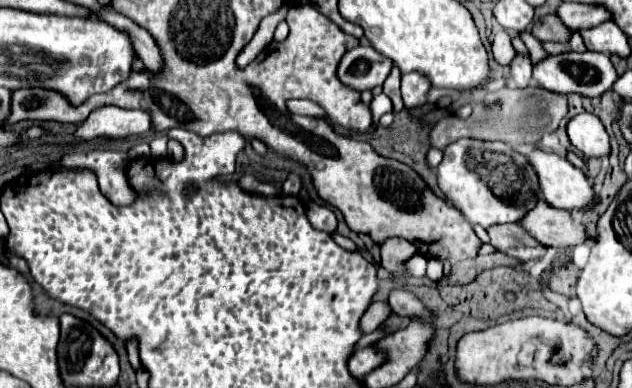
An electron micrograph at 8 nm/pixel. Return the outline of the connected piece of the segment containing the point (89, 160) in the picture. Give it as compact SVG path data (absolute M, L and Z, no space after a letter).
M92 151L92 153L76 153L64 157L58 165L64 167L90 167L96 171L100 181L100 191L114 203L114 205L132 205L136 197L136 189L128 183L126 175L120 169L120 163L128 159L126 153L116 151Z

